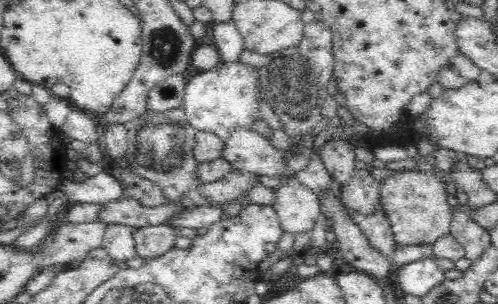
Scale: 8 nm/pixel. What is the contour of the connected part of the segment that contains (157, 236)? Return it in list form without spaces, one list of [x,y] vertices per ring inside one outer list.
[[[155,225],[139,228],[134,233],[137,257],[153,259],[175,248],[177,230],[170,225]]]

